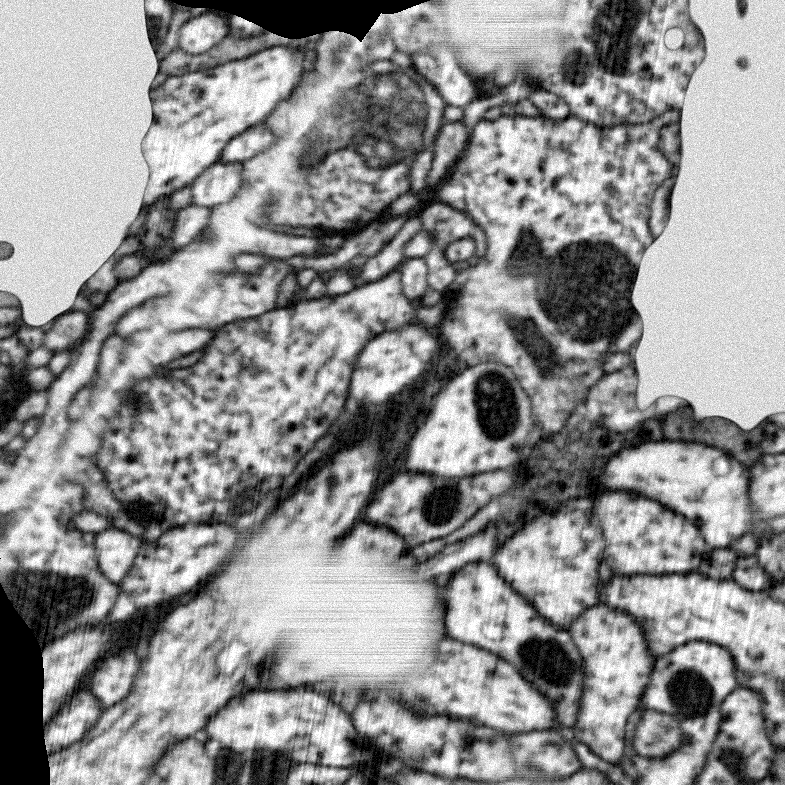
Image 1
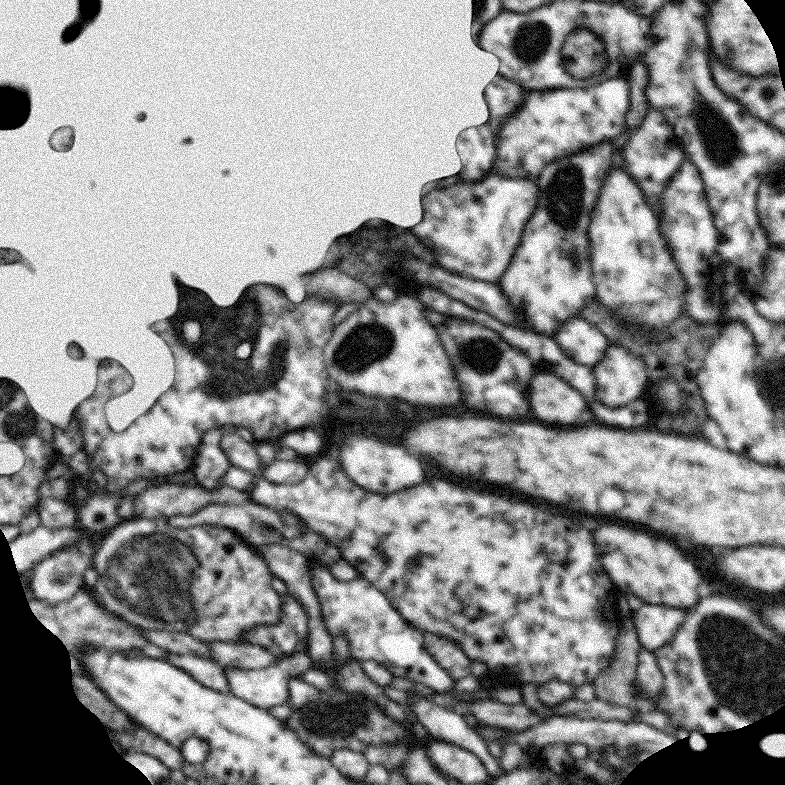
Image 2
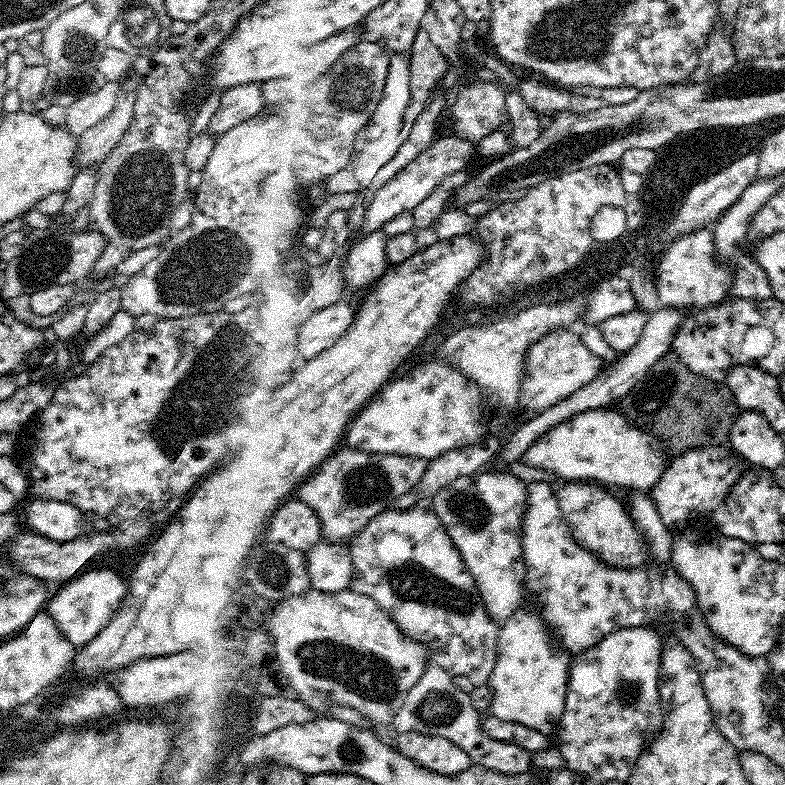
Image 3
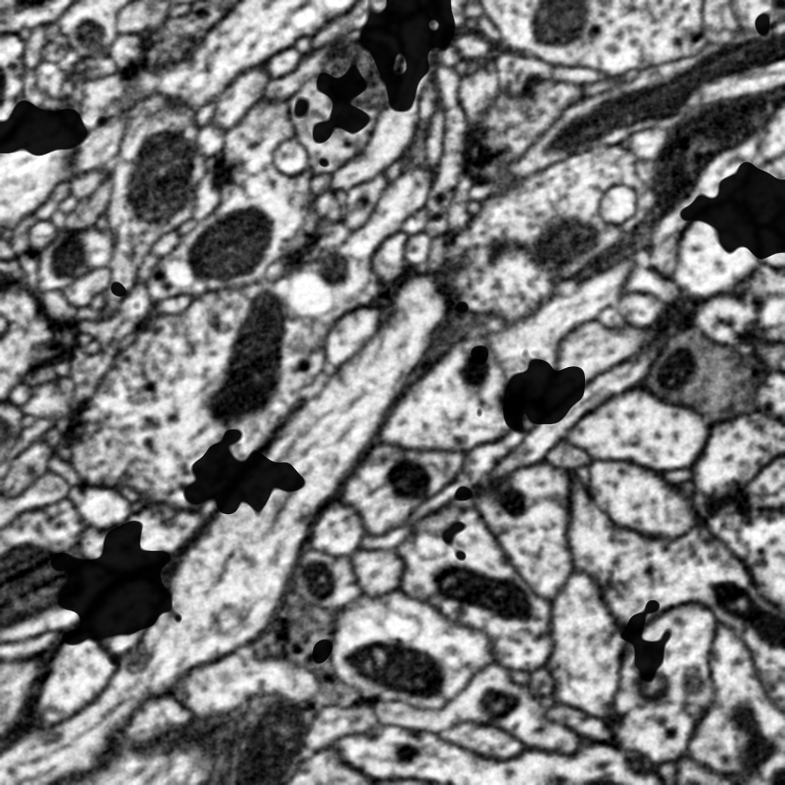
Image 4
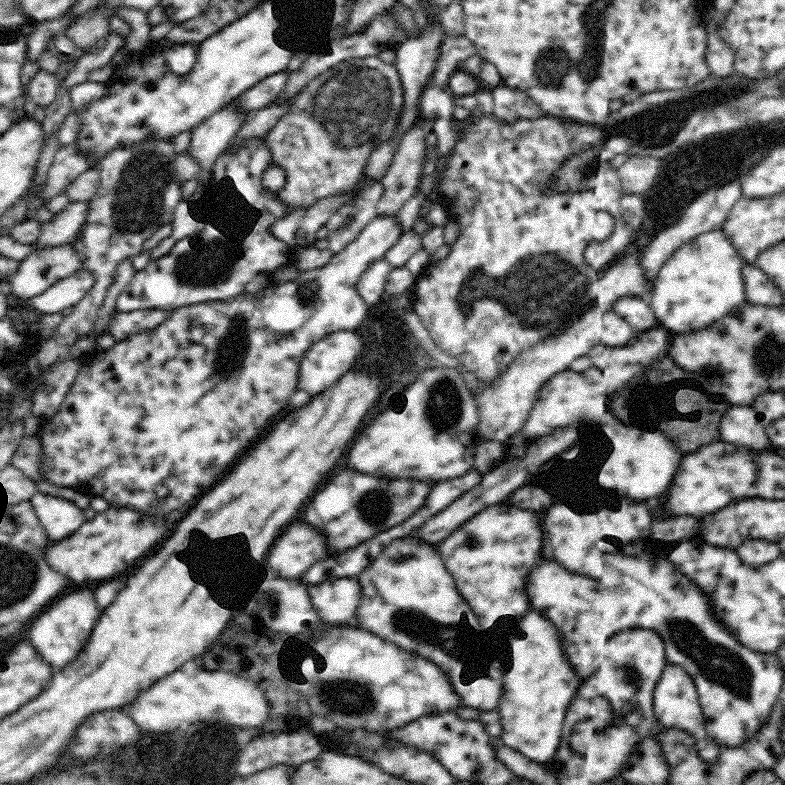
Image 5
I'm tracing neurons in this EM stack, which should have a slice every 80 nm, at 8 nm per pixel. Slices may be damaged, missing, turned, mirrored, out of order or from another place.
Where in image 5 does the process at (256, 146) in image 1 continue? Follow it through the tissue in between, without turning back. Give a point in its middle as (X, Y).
(268, 90)

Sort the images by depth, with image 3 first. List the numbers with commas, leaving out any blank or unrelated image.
3, 4, 5, 2, 1

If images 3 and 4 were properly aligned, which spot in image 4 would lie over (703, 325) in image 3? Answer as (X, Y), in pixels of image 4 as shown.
(721, 299)

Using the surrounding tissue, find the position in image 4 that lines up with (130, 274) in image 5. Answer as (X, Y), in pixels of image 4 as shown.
(152, 263)

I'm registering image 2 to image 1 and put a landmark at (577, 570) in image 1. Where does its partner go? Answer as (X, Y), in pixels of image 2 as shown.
(470, 200)

